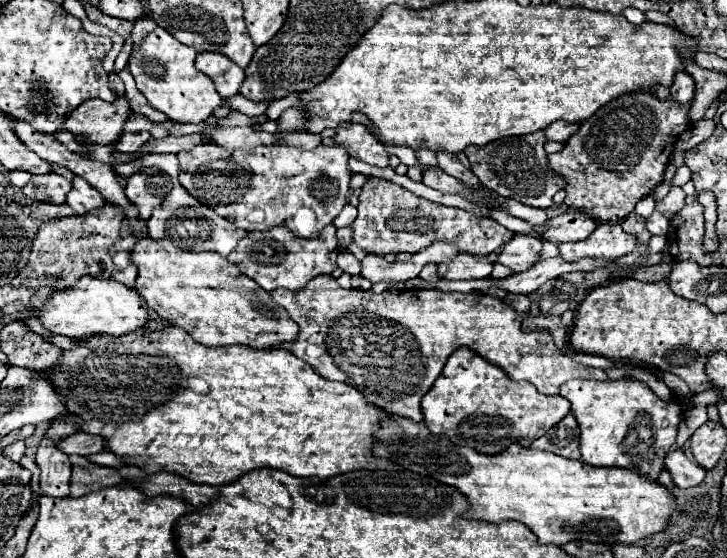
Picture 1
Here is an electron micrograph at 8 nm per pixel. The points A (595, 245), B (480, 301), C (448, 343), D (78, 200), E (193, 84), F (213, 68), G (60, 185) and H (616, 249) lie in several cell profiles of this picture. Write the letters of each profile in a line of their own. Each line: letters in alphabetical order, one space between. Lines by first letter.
A H
B C
D
E
F
G

